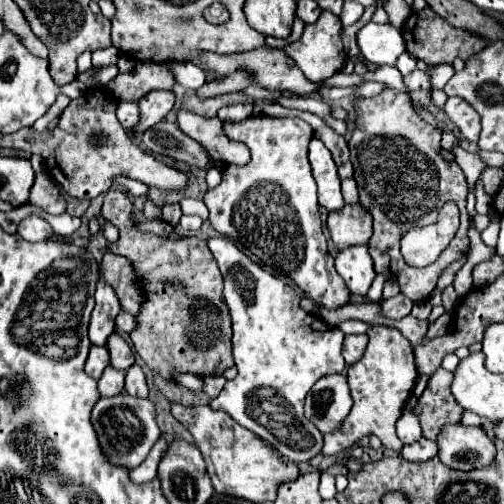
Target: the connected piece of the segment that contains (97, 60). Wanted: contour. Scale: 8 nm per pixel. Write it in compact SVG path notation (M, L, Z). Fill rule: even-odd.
M113 46L95 51L95 53L92 53L93 73L103 69L103 67L117 65L120 57L120 51Z

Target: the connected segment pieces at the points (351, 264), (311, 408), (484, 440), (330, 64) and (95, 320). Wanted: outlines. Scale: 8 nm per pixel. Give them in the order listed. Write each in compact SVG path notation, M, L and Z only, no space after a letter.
M365 245L347 247L335 257L335 269L345 279L353 295L365 295L375 279L373 259Z
M325 375L309 391L305 401L305 417L325 435L341 429L341 421L351 411L351 393L343 375Z
M445 425L437 437L439 459L461 471L489 467L495 459L495 443L487 437L483 427Z
M323 11L321 17L313 25L305 25L301 39L291 45L285 45L283 51L297 63L297 67L303 71L303 75L313 83L319 83L319 81L335 75L337 71L342 70L345 61L339 17L329 11Z
M99 279L97 291L95 291L95 309L91 313L91 323L89 323L89 339L93 345L105 345L107 337L115 329L115 317L121 311L119 299L115 291Z

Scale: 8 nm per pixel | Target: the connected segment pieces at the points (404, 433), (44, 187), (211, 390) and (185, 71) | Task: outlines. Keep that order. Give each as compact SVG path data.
M405 413L399 421L397 421L397 437L401 439L401 443L413 443L413 441L419 441L423 435L421 435L421 425L419 425L419 419L411 413Z
M47 171L37 173L29 193L29 203L37 203L37 207L45 209L51 215L65 213L65 199L63 199L61 187L57 187L57 183Z
M201 377L203 379L203 383L205 383L205 389L203 389L203 393L207 393L209 397L217 397L219 395L219 391L223 389L223 385L225 385L225 377Z
M173 61L171 68L173 68L171 71L175 75L177 83L183 87L190 87L193 90L197 90L206 83L205 72L192 63Z

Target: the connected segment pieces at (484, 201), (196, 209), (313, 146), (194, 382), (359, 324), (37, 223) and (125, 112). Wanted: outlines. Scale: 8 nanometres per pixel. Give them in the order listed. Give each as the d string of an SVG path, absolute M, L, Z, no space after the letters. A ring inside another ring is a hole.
M480 179L475 184L476 205L475 210L477 213L485 215L489 212L493 203L492 198L484 192L483 184Z
M181 199L181 209L183 213L207 213L207 205L199 199Z
M311 139L309 143L309 163L313 169L313 177L319 187L319 205L325 207L329 213L343 209L343 195L337 177L335 161L331 159L329 149L319 141Z
M178 373L175 375L177 382L185 386L188 389L199 391L203 389L201 387L201 379L199 377L193 377L190 373Z
M347 319L347 321L343 321L341 325L339 325L339 329L343 331L343 333L367 333L367 329L369 329L371 325L365 325L365 321L357 321L357 319Z
M41 217L23 219L17 233L29 243L49 243L49 239L53 237L53 229Z
M135 101L119 103L119 107L117 107L117 119L119 119L119 123L121 123L121 127L125 131L133 131L133 127L137 125L137 121L141 119L137 103Z

